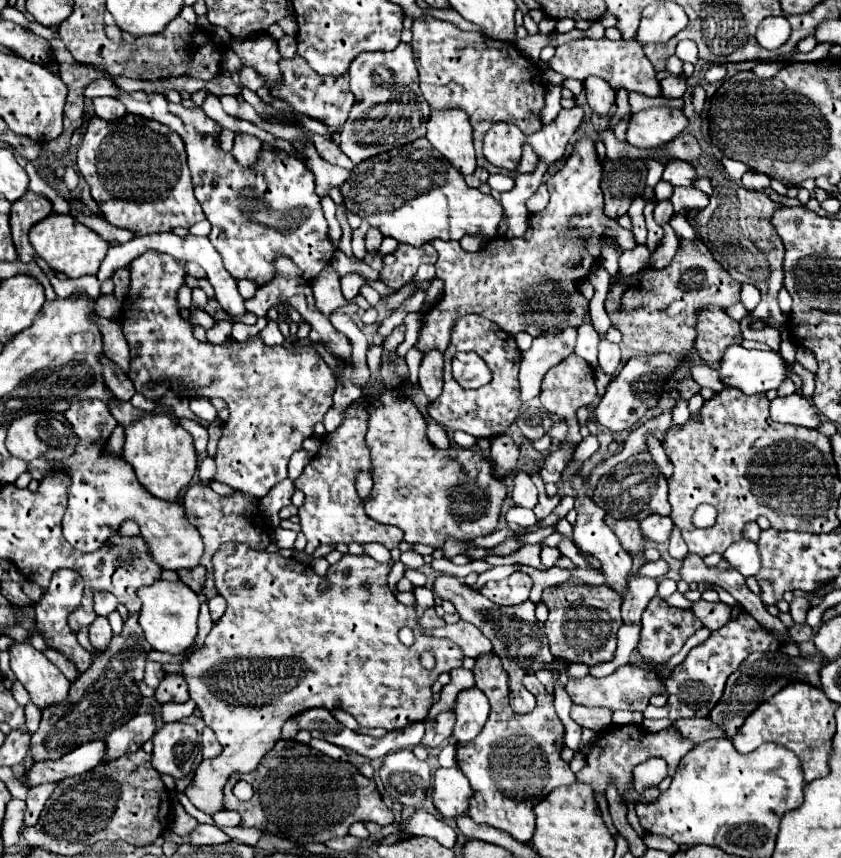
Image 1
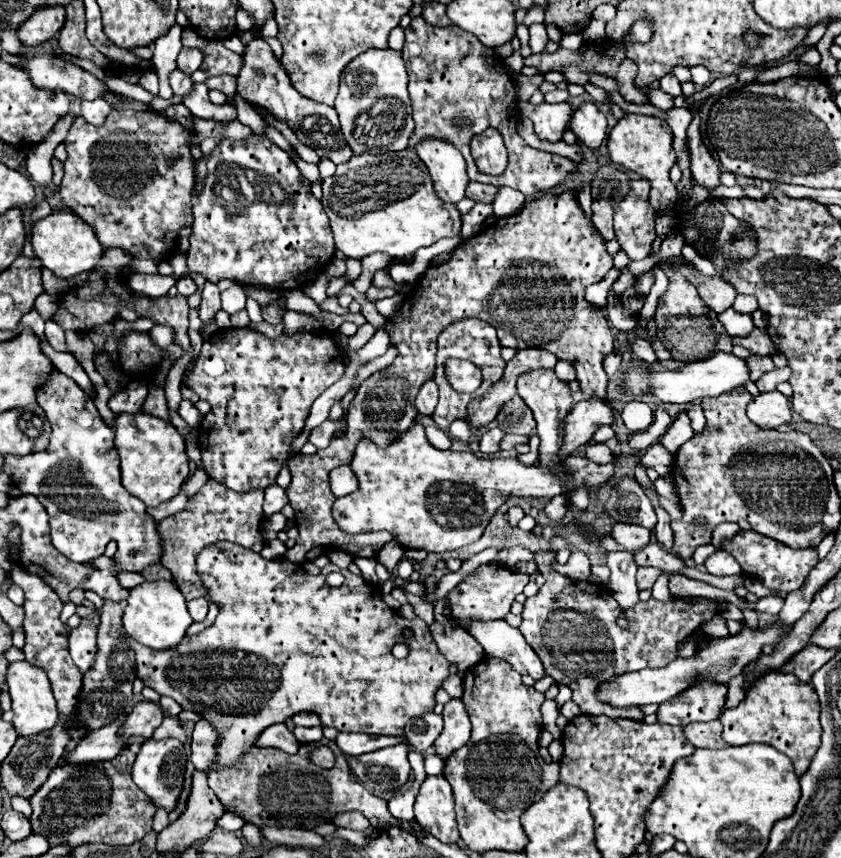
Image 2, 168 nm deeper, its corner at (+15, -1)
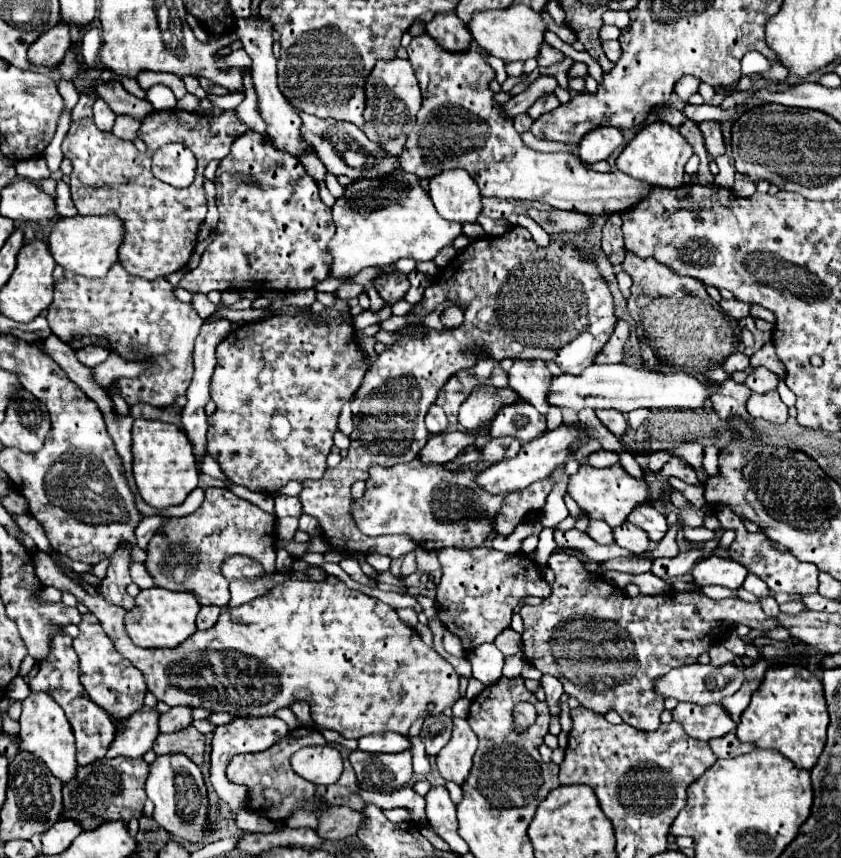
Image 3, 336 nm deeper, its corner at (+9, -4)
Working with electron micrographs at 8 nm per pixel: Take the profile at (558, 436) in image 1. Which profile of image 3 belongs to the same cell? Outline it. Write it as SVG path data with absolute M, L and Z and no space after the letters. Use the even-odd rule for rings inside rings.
M511 437L505 439L491 439L489 443L483 445L483 461L487 463L497 463L503 459L503 451L511 445Z

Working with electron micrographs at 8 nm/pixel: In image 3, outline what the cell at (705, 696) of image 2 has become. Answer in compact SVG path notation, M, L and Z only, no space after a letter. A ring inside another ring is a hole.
M677 703L677 707L673 709L673 721L681 723L687 735L701 741L709 741L735 729L735 721L731 719L731 715L717 703Z

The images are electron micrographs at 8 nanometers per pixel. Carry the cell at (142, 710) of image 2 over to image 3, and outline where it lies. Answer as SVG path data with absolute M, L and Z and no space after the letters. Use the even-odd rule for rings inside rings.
M173 707L171 711L159 717L159 733L175 733L191 725L191 709L189 707Z

